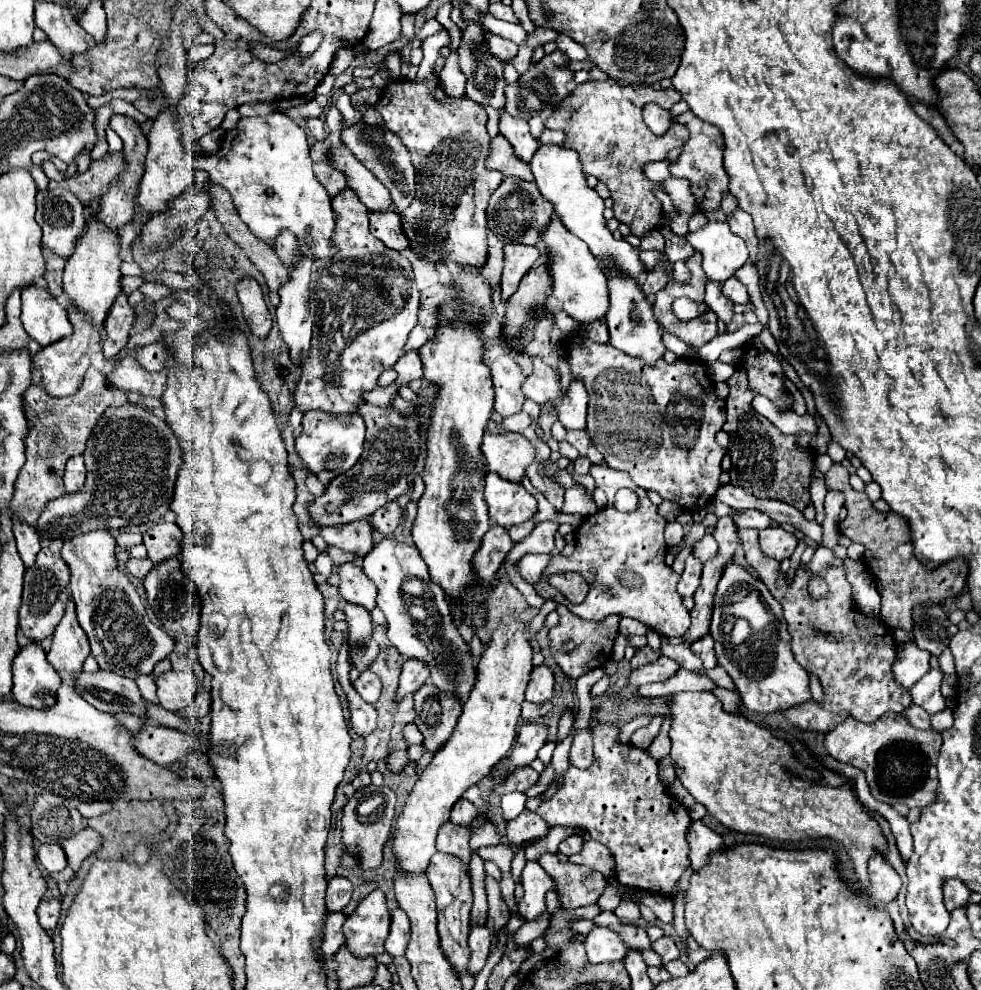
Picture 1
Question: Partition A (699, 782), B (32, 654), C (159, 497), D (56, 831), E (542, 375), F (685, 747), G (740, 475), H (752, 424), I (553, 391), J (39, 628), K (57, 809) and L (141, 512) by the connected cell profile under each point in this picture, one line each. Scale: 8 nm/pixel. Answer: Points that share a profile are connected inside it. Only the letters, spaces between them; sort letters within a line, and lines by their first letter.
A F
B
C L
D K
E I
G H
J

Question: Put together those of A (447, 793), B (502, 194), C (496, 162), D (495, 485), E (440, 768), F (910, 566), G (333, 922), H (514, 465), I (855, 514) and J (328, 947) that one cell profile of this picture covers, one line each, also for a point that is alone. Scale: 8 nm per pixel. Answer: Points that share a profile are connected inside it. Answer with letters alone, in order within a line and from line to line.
A E
B
C
D
F I
G J
H

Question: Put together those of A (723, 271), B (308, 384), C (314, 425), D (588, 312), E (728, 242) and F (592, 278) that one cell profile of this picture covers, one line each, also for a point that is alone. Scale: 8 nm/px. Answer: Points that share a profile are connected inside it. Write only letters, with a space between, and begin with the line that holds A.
A E
B
C
D F

